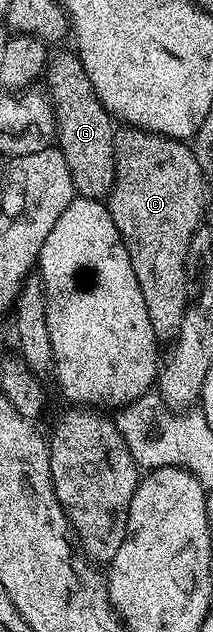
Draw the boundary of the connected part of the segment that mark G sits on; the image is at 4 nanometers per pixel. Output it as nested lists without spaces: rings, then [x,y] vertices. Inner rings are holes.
[[[73,50],[58,51],[49,56],[44,79],[50,82],[48,94],[54,104],[54,116],[58,122],[56,146],[68,161],[68,173],[72,173],[75,192],[84,199],[105,200],[110,194],[116,165],[114,164],[115,120],[100,101],[84,65]]]

